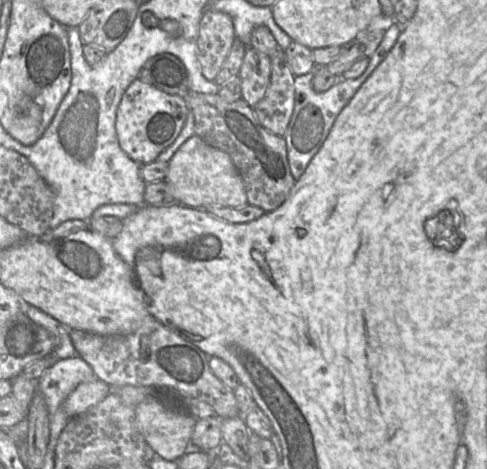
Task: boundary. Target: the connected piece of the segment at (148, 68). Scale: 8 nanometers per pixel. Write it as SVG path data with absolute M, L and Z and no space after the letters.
M162 53L147 60L138 78L168 94L184 97L189 91L188 74L184 64L169 53Z

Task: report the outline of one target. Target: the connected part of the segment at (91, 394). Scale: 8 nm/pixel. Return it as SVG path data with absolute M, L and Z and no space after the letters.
M98 378L82 382L67 396L62 408L72 418L101 402L111 391L112 387Z

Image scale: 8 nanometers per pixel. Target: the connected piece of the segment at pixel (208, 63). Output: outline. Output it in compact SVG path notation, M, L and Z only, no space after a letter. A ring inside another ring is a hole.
M206 10L199 23L197 59L203 76L214 81L235 40L232 18L223 12Z

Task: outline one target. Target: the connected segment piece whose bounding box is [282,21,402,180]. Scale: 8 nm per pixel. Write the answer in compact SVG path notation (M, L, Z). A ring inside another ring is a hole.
M387 22L384 36L374 53L370 56L367 68L363 74L355 79L338 78L337 82L328 90L324 92L316 92L312 87L315 68L304 75L295 76L294 107L288 126L285 133L282 135L286 143L287 160L290 171L295 180L300 178L312 157L318 152L324 143L331 127L342 109L349 103L357 90L372 74L379 63L387 56L401 33L401 30L402 26L396 22Z

